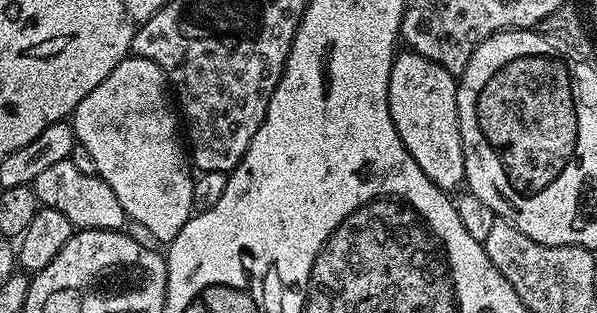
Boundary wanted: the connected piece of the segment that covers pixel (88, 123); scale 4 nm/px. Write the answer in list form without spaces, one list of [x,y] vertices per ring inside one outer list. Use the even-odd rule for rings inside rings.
[[[128,57],[76,105],[72,116],[74,138],[96,161],[98,178],[103,179],[116,193],[116,201],[124,209],[127,220],[139,223],[154,239],[159,239],[162,245],[169,243],[184,229],[184,225],[195,214],[194,180],[192,163],[180,134],[180,115],[172,102],[172,91],[166,82],[166,74],[160,65],[151,59]]]

